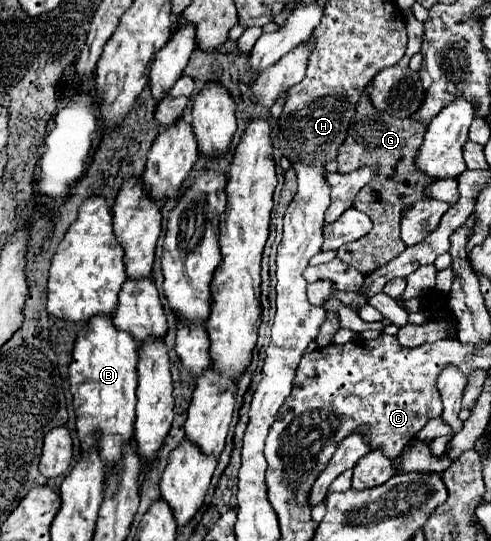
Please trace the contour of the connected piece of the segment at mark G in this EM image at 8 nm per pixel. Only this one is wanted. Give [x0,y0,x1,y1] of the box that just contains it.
[337,93,435,275]

